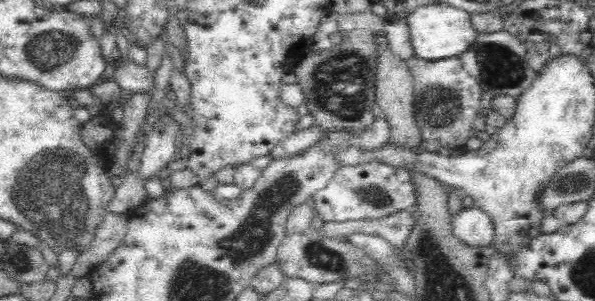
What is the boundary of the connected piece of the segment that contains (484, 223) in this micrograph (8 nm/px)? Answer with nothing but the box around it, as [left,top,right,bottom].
[451,205,495,247]

